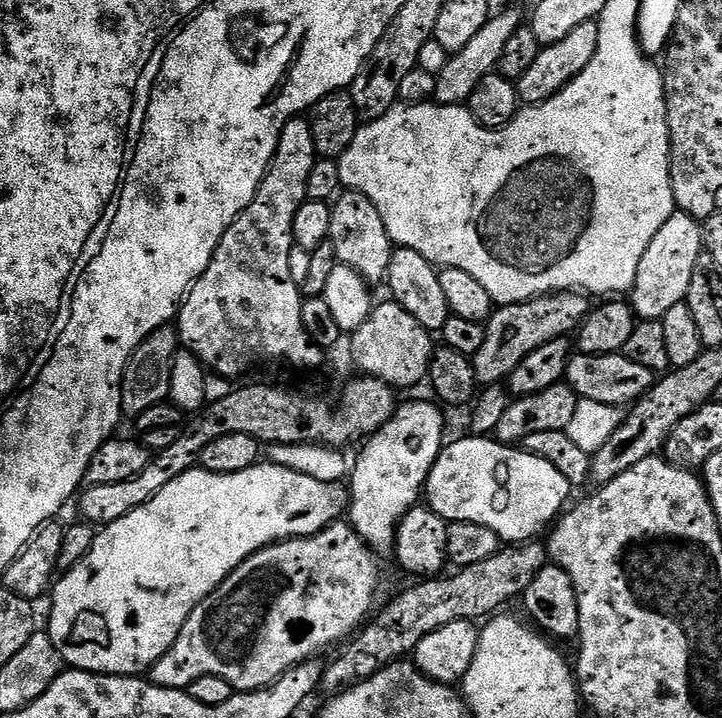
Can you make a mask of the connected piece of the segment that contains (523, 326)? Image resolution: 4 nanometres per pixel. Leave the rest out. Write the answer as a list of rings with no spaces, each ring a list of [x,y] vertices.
[[[579,291],[553,292],[550,296],[538,296],[521,304],[497,307],[487,322],[486,342],[482,342],[482,350],[471,357],[477,385],[496,386],[507,381],[514,366],[518,366],[526,354],[551,340],[571,337],[583,324],[589,311],[589,297]]]

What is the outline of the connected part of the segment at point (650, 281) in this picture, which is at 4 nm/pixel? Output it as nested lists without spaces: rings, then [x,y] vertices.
[[[679,210],[666,218],[662,230],[658,230],[650,246],[646,246],[642,262],[638,262],[638,274],[630,293],[632,310],[640,320],[661,320],[666,310],[687,301],[690,278],[694,278],[694,270],[701,263],[703,252],[704,233],[701,221]]]

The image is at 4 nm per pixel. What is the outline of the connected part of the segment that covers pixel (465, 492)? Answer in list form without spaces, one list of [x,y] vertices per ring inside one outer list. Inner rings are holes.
[[[468,434],[465,440],[456,440],[441,448],[440,457],[428,475],[426,504],[432,511],[449,522],[478,522],[498,534],[509,545],[523,544],[537,539],[544,527],[547,529],[565,511],[568,495],[574,492],[572,484],[554,470],[546,458],[538,458],[516,446],[501,444],[495,438]]]

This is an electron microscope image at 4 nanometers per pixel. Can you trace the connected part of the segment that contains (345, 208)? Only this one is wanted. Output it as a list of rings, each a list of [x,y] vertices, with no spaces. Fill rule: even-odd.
[[[341,191],[332,204],[328,238],[334,246],[337,261],[360,275],[369,285],[375,286],[387,277],[394,245],[370,198],[360,192]]]

